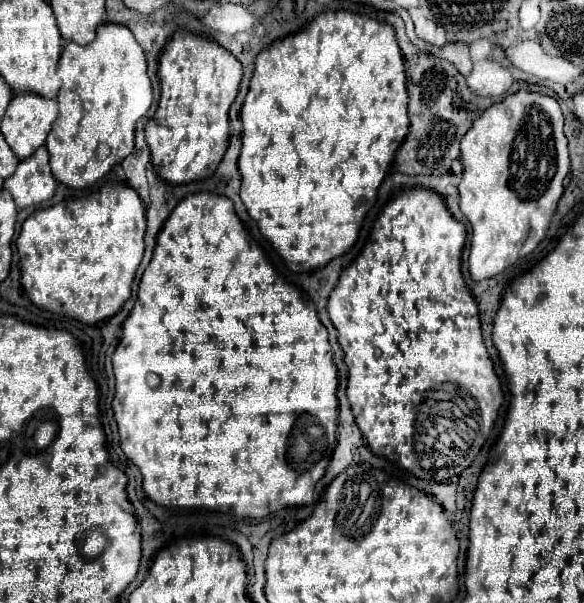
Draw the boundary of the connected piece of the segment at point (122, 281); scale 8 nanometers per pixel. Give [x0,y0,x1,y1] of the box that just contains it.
[16,183,146,325]

